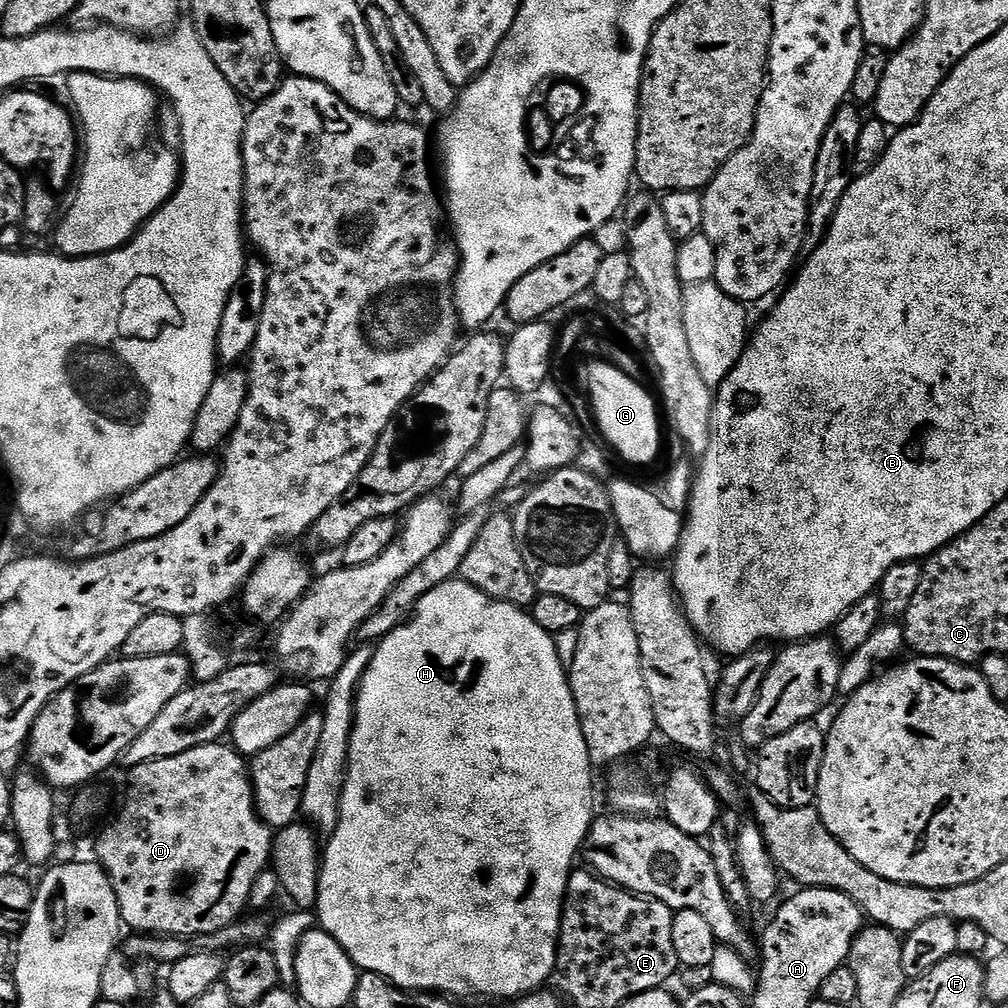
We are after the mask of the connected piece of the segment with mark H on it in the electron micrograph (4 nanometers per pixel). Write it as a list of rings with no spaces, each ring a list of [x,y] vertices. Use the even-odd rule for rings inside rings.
[[[462,579],[447,580],[442,586],[434,586],[422,602],[418,602],[415,612],[401,628],[394,630],[384,640],[375,645],[372,661],[366,674],[360,679],[360,691],[356,693],[356,721],[352,727],[352,741],[348,755],[348,777],[344,783],[344,793],[340,803],[340,821],[338,826],[327,837],[328,849],[322,852],[322,863],[319,865],[319,888],[317,902],[314,907],[318,917],[319,927],[329,932],[331,936],[346,950],[346,954],[356,963],[357,969],[373,972],[386,978],[397,988],[406,992],[430,992],[457,1001],[463,1000],[501,1000],[507,1002],[528,992],[543,989],[551,981],[552,972],[556,969],[556,943],[560,940],[560,915],[564,909],[564,895],[568,880],[574,871],[572,863],[578,860],[584,847],[584,840],[594,819],[592,812],[592,773],[594,767],[587,754],[586,741],[582,736],[582,726],[579,725],[578,710],[575,708],[574,694],[571,693],[569,673],[566,664],[560,661],[560,652],[556,649],[553,633],[542,630],[538,622],[525,609],[516,608],[501,600],[490,598],[482,590],[470,586]]]

